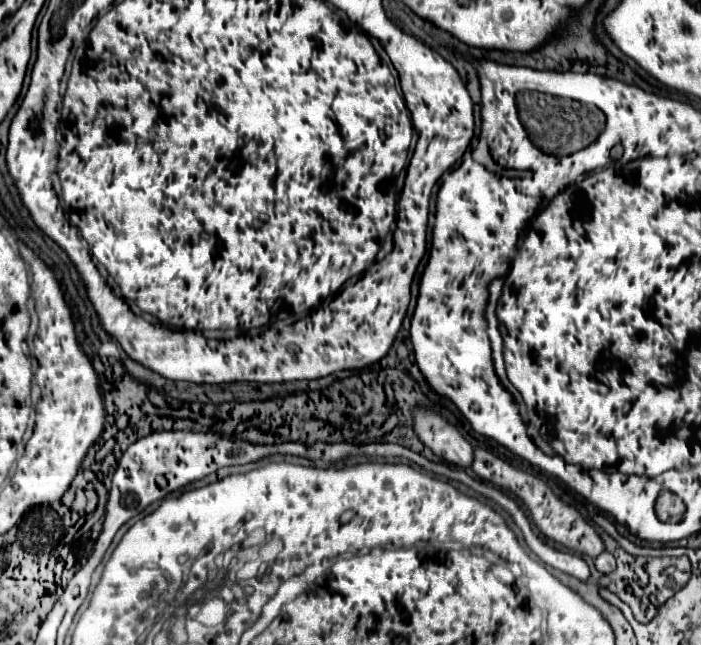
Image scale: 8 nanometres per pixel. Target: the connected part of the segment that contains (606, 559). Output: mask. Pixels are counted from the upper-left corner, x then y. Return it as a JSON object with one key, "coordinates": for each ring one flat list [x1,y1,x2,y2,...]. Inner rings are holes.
{"coordinates":[[603,551,599,557,595,557,595,567,601,573,611,573,615,569,615,557,609,551]]}

